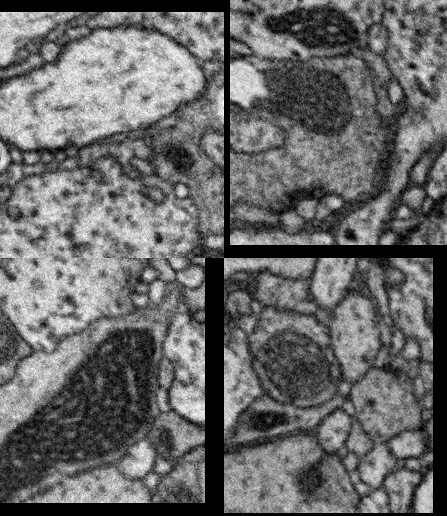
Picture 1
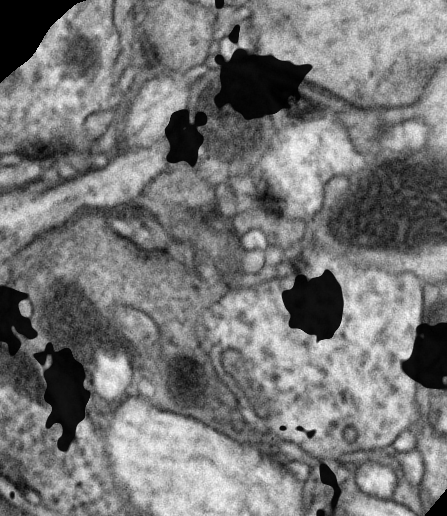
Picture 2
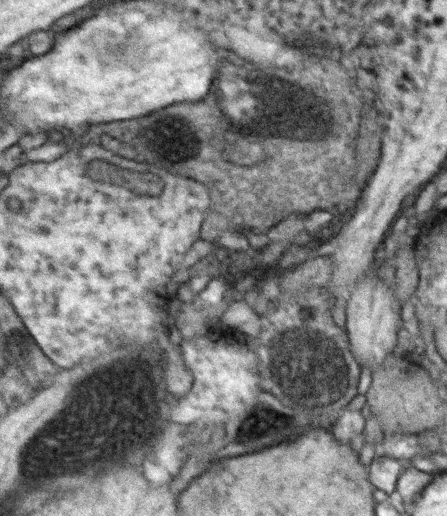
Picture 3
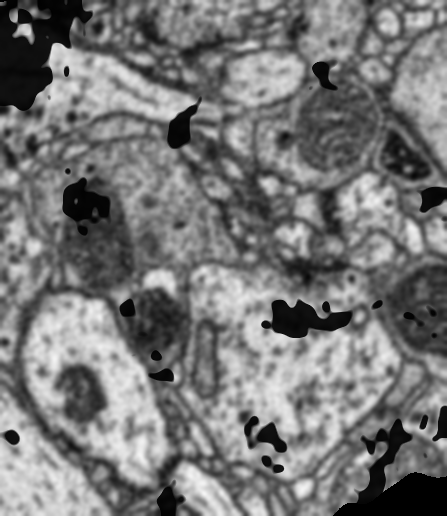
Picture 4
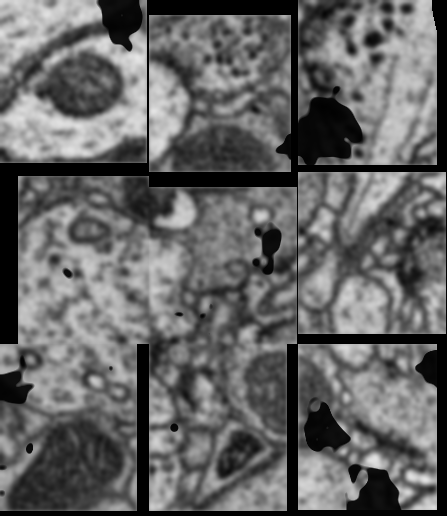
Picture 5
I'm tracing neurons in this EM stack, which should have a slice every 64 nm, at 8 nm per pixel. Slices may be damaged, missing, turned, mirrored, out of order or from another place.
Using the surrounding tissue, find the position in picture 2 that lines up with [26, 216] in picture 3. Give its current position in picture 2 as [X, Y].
[349, 416]

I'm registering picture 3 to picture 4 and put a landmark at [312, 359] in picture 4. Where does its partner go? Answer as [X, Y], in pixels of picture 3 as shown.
[89, 281]

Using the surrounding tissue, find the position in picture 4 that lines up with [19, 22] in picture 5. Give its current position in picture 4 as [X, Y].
[27, 468]

